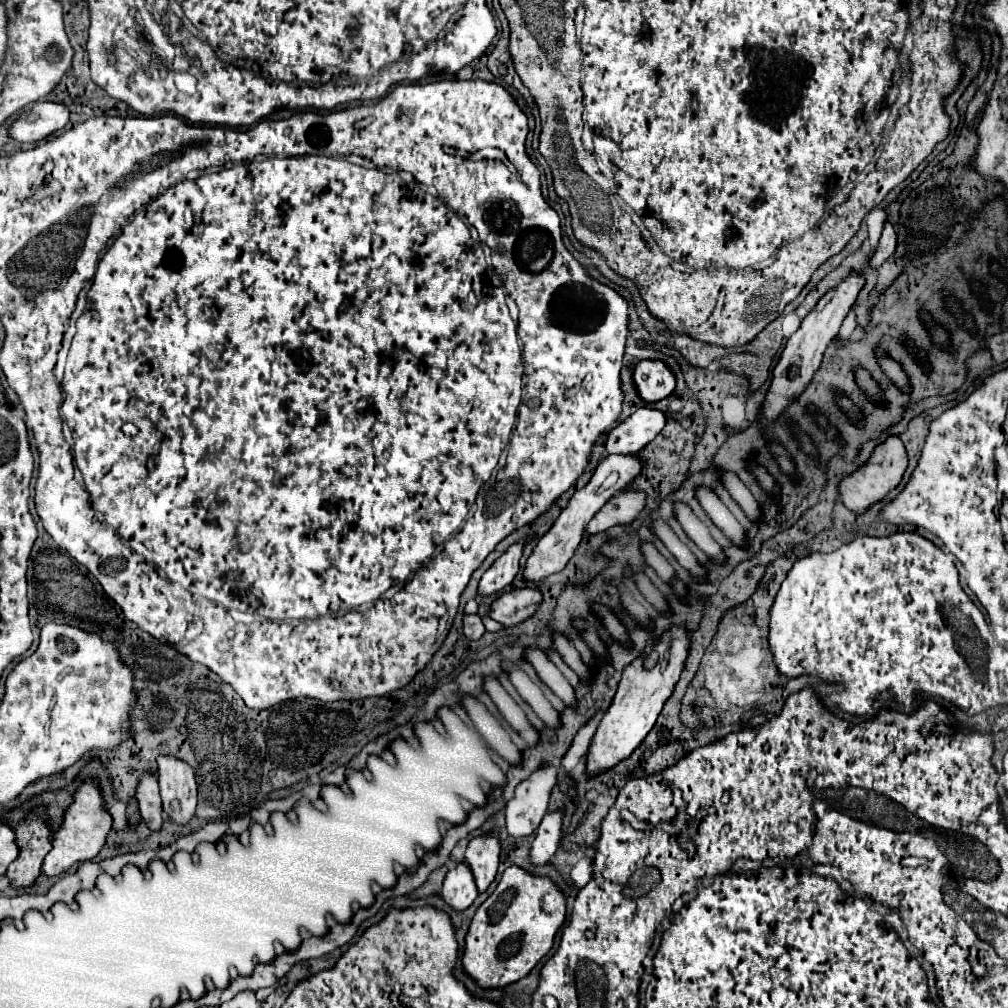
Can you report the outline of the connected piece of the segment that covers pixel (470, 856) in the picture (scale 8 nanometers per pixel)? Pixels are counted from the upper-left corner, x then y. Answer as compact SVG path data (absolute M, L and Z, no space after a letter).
M495 836L473 838L467 846L465 864L473 872L479 894L483 894L489 888L489 884L495 880L499 866L499 852L501 852L501 844Z

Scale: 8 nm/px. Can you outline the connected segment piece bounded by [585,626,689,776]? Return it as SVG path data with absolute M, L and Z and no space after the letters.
M673 626L669 632L665 632L657 646L647 646L645 654L657 652L659 662L653 670L643 668L643 658L637 658L633 664L629 664L623 672L623 678L619 682L619 690L613 698L611 708L605 712L591 744L587 750L587 776L597 776L605 770L611 770L621 760L629 758L631 752L645 740L645 736L655 726L655 720L667 702L667 698L673 692L673 686L679 680L679 674L683 670L683 662L687 658L687 646L689 646L689 632L683 628Z

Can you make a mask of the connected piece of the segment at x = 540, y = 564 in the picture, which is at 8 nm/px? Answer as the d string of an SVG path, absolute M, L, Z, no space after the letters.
M607 456L603 462L599 462L599 466L593 472L587 486L583 486L581 490L575 490L567 508L553 522L549 532L537 540L533 554L525 562L523 580L525 582L539 582L551 574L561 572L565 568L565 564L569 562L569 558L575 554L575 550L583 538L583 526L595 516L595 512L599 512L603 508L603 504L609 498L613 498L617 492L621 492L627 486L627 482L631 482L635 478L635 474L639 474L639 470L641 470L641 466L639 466L637 456Z

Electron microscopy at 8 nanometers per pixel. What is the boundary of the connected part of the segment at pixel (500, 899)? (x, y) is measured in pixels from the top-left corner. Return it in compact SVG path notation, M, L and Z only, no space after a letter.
M509 866L503 872L503 878L499 880L495 892L477 908L471 920L469 932L465 936L461 966L477 982L479 988L483 990L505 988L507 984L513 984L523 976L527 976L529 970L537 966L537 962L551 950L555 932L561 928L563 922L565 922L565 896L557 890L557 886L549 878L531 876L529 872L517 866Z

